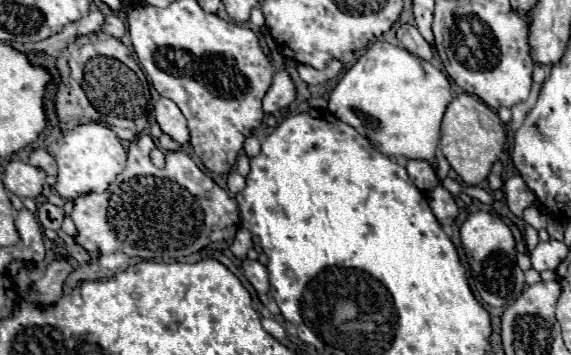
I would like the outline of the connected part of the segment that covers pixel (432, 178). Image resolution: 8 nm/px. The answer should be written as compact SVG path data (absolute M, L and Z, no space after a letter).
M408 160L406 170L408 170L408 176L414 182L414 186L422 192L430 192L438 184L434 168L424 160Z

